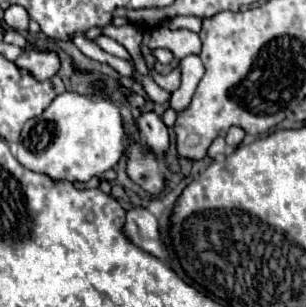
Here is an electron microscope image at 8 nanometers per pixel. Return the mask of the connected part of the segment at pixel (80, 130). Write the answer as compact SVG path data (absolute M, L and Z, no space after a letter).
M63 92L37 118L25 122L17 142L17 160L53 180L87 182L111 170L125 152L125 126L121 106L111 100L93 100L77 92Z

